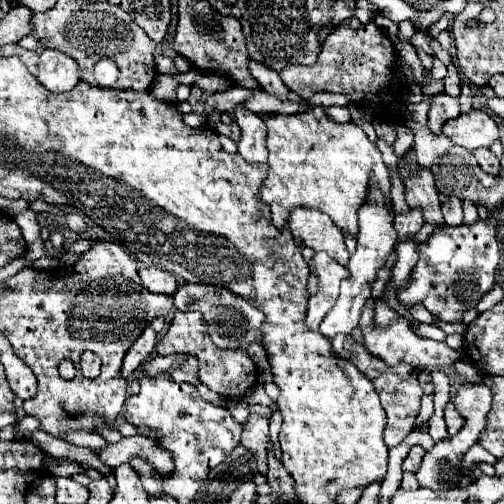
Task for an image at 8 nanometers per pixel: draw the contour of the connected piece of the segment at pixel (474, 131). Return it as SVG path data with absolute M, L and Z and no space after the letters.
M472 110L468 114L460 114L456 120L446 122L444 134L450 136L454 144L474 152L478 148L490 148L500 138L500 128L490 114Z

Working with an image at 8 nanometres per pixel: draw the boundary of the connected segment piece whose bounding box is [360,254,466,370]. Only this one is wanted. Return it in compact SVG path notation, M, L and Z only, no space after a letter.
M390 254L388 260L386 260L386 264L384 264L384 268L380 268L378 278L376 278L374 288L372 288L372 298L368 300L366 308L362 310L360 328L364 330L364 344L366 344L368 352L374 354L374 356L378 356L378 358L382 358L388 366L396 366L398 362L408 362L408 364L412 364L414 368L424 368L424 370L444 368L444 366L450 366L450 364L456 362L456 360L466 358L462 350L452 350L450 346L446 346L446 342L436 342L436 340L428 340L428 338L420 338L420 336L416 336L416 334L410 330L410 326L408 326L406 320L396 320L396 322L392 322L392 324L390 324L388 328L384 328L384 330L374 328L374 324L372 324L372 318L374 318L374 314L372 314L372 306L374 306L372 300L378 298L378 296L382 294L382 290L384 290L384 282L386 282L388 276L390 276L390 268L392 268L392 264L394 264L394 258L396 258L396 256Z

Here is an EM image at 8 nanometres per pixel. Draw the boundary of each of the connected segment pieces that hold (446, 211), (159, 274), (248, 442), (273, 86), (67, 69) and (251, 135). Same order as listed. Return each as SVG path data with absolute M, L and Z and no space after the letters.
M450 198L442 202L442 214L444 214L446 226L460 226L462 224L462 200Z
M156 266L140 268L138 270L138 276L140 276L140 284L146 290L168 294L168 296L176 292L176 278L170 272L166 272L166 270L160 270Z
M250 414L248 420L244 422L244 432L242 432L242 444L254 452L258 472L266 474L268 470L267 451L268 451L268 418Z
M250 60L248 66L250 66L252 76L260 82L260 86L262 86L268 94L274 94L274 96L280 98L282 102L288 100L288 92L290 92L290 90L284 86L284 82L280 80L278 72L274 72L274 70L270 70L270 68L266 68L264 64L254 62L254 60Z
M44 48L38 60L38 82L50 92L70 92L78 84L76 60L64 52Z
M238 106L234 110L234 118L242 130L238 152L244 156L246 162L266 162L268 150L264 142L264 118L244 106Z

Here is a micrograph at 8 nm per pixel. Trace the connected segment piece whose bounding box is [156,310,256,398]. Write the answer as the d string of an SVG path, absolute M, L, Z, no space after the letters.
M178 310L170 322L170 328L166 330L166 334L162 334L156 346L156 352L188 352L196 356L200 364L200 370L198 370L200 384L206 384L210 390L218 392L224 398L242 398L256 384L256 366L252 358L248 356L248 352L242 348L238 350L216 348L206 332L206 324L200 312L180 312Z

